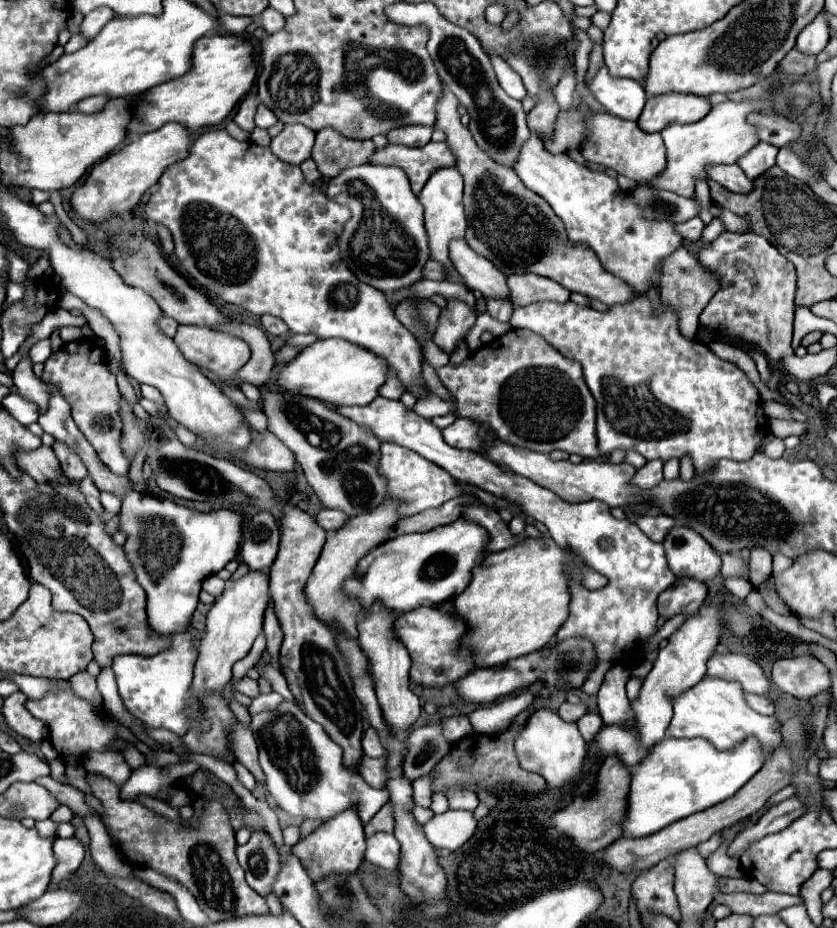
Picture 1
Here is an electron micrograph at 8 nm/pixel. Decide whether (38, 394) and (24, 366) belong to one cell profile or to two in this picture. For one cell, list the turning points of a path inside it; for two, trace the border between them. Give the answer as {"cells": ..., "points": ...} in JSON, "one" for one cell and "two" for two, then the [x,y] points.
{"cells":"one","points":[[28,381]]}

